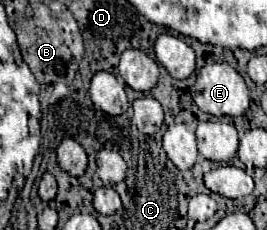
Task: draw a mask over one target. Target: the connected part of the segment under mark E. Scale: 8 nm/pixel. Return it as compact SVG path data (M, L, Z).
M205 63L191 87L195 105L209 115L243 115L249 107L249 87L227 63Z

